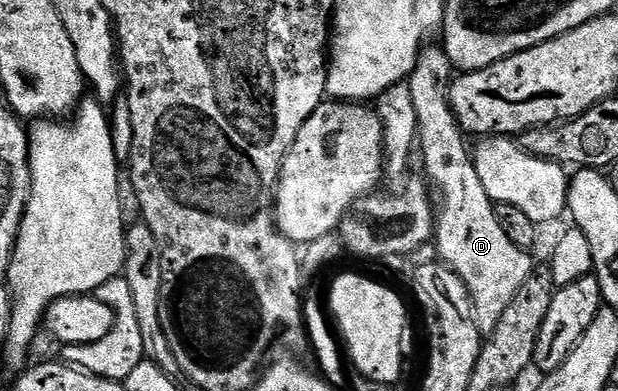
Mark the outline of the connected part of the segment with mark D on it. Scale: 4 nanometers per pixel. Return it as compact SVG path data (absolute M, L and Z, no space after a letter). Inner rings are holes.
M425 45L421 49L418 60L406 81L410 88L410 96L414 99L414 112L418 112L418 128L420 129L418 154L419 157L420 154L424 157L424 170L429 178L427 181L438 203L438 209L434 214L434 247L436 246L437 252L440 253L437 254L439 261L450 267L466 284L472 297L472 316L475 324L480 329L481 335L487 336L494 332L494 327L498 325L502 312L510 308L510 300L514 300L522 284L526 284L534 268L534 261L532 262L531 258L533 255L529 251L520 250L518 244L513 244L510 236L506 236L506 232L502 232L502 227L498 224L496 207L490 200L490 196L486 196L486 188L482 188L482 180L478 180L476 166L472 163L469 139L460 129L456 114L452 111L451 104L448 103L454 77L452 61L449 60L443 45L432 45Z

